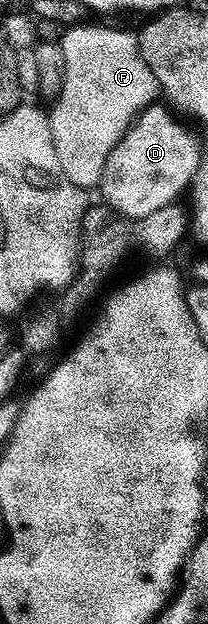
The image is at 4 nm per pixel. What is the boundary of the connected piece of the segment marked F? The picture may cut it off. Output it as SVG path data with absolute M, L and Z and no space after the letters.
M90 24L67 28L62 34L60 44L64 51L64 83L60 95L53 98L54 110L48 113L52 143L62 173L76 187L87 191L93 190L93 185L95 188L101 182L104 163L112 147L120 143L138 114L155 104L160 97L158 80L156 75L152 75L152 67L144 63L144 55L140 55L137 36L126 29Z

